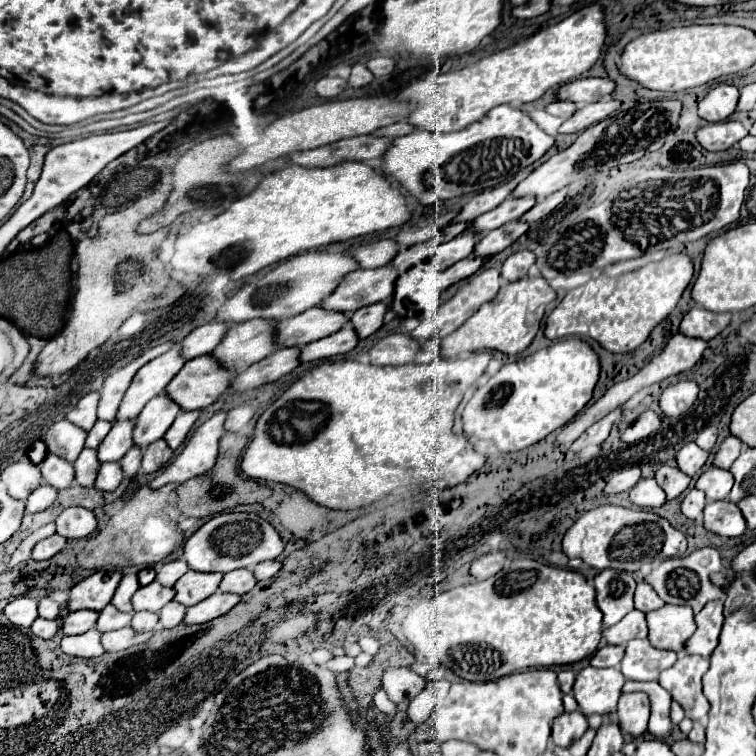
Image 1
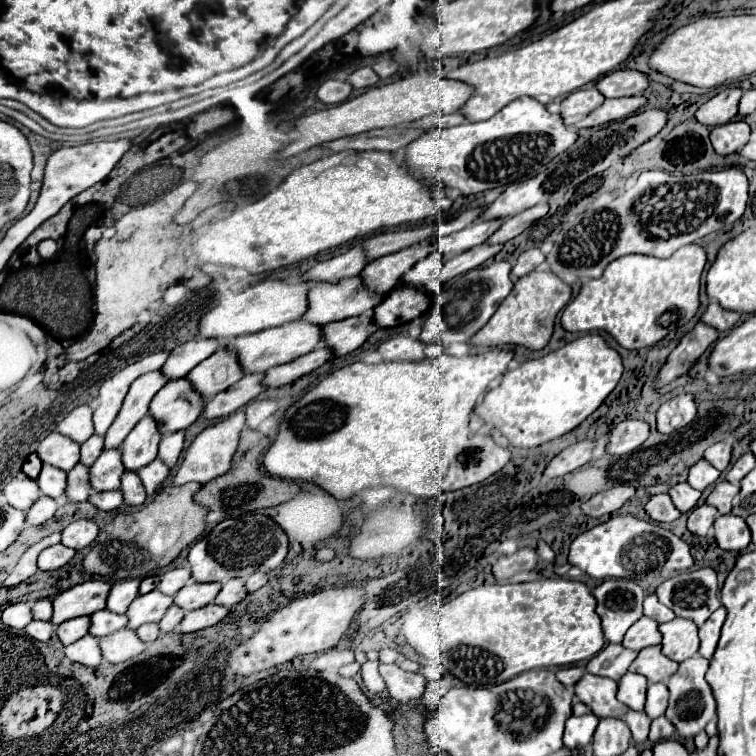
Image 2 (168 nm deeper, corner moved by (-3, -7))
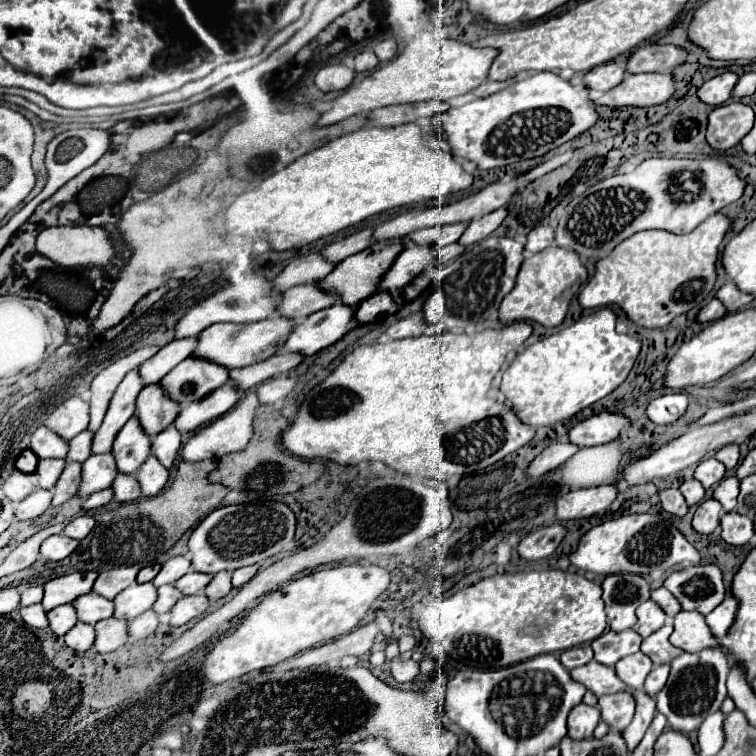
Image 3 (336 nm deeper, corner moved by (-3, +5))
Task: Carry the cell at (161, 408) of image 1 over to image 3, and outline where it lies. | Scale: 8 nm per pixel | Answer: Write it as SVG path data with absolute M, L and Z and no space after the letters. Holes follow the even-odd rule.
M137 416L129 418L125 428L121 428L117 440L113 442L117 470L123 474L135 474L149 456L149 452L151 452L151 436L145 434Z

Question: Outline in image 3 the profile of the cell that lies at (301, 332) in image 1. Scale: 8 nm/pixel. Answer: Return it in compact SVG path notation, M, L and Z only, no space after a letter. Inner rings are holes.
M273 316L273 318L251 322L251 324L213 324L213 326L205 328L205 332L201 332L197 348L193 350L193 356L207 358L229 370L245 368L245 366L257 364L257 362L267 360L273 354L281 352L287 336L293 332L295 324L297 324L295 320L289 320L283 316Z

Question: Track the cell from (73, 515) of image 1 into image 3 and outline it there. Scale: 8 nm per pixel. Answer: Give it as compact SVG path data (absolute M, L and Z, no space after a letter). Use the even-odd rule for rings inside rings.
M83 514L83 516L69 520L63 528L63 534L69 538L75 538L75 540L83 540L93 530L93 526L95 526L95 518Z

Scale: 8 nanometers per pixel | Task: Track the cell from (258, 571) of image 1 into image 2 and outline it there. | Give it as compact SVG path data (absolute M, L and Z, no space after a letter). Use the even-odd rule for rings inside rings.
M255 572L255 574L251 574L251 576L247 578L245 590L247 590L247 592L255 592L255 590L259 590L265 582L267 582L267 574L265 574L265 572Z

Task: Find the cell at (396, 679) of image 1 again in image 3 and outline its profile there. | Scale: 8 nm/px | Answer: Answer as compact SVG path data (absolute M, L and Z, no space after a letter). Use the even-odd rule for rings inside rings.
M397 656L397 658L393 658L393 660L389 662L389 672L391 672L391 676L393 676L399 684L403 684L403 682L413 682L415 676L419 674L419 664L417 664L415 660L401 660L401 658Z

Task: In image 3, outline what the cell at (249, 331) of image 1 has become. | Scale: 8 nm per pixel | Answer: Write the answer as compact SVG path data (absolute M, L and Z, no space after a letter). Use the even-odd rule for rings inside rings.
M189 356L161 380L161 386L173 400L183 406L193 400L205 398L209 392L213 392L227 380L229 370L225 370L225 366L213 364L205 358Z

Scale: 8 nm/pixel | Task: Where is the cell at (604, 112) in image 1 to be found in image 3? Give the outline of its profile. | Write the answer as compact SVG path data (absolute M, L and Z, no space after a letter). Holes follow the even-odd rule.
M633 74L613 90L601 94L597 106L655 106L663 104L673 94L671 74Z

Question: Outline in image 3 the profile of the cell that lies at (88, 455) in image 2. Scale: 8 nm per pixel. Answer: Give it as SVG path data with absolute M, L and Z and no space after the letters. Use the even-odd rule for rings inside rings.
M83 430L77 438L69 440L69 456L67 460L77 460L83 462L91 456L91 444L93 444L93 432Z

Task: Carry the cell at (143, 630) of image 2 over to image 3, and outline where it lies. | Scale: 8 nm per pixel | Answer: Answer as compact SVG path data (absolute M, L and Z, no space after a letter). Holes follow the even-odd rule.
M147 610L129 622L129 634L133 640L143 640L149 634L153 634L157 626L159 626L159 616L153 610Z

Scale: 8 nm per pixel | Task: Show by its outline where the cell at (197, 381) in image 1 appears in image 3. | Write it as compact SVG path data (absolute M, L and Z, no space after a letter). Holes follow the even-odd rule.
M149 384L141 390L137 398L137 418L147 434L157 434L175 422L179 416L179 402L169 400L169 394L161 384Z

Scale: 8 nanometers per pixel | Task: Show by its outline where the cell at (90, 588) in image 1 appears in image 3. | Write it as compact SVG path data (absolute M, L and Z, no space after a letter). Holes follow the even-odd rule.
M75 572L49 580L45 584L45 598L41 602L43 608L49 612L61 604L75 602L83 594L89 594L97 576L97 572Z

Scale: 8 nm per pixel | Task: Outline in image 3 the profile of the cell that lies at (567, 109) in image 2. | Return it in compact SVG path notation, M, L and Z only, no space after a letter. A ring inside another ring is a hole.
M609 62L609 64L601 64L593 70L589 70L583 76L583 84L587 90L595 90L595 92L607 92L611 88L615 88L617 84L621 84L621 80L625 78L623 66L619 66L617 62Z

